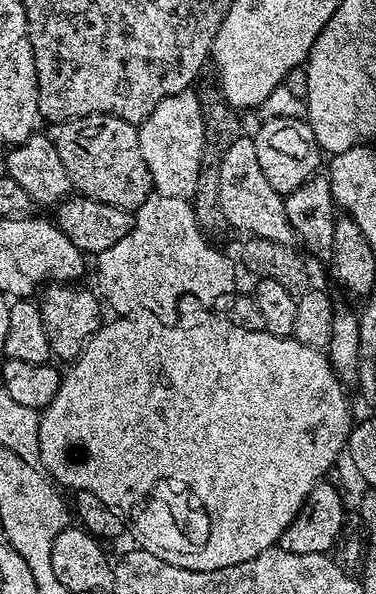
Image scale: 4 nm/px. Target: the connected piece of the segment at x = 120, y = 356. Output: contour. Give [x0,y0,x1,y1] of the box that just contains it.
[38,314,351,554]

